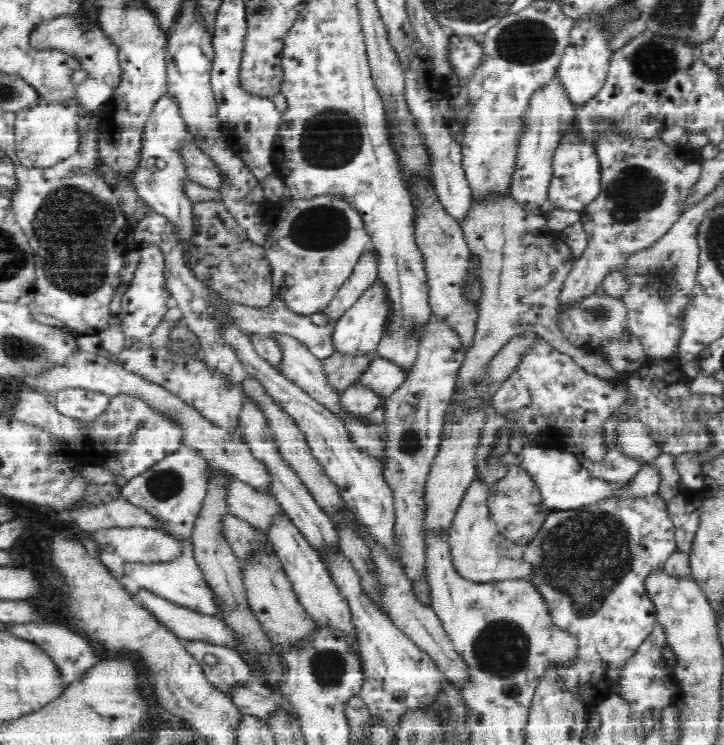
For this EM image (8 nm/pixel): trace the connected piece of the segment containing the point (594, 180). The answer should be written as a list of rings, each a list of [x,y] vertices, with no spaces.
[[[570,130],[564,135],[560,146],[553,156],[554,179],[552,179],[549,197],[557,208],[575,210],[579,213],[586,210],[589,204],[598,198],[601,191],[602,165],[594,146],[582,143],[576,137],[570,137]]]

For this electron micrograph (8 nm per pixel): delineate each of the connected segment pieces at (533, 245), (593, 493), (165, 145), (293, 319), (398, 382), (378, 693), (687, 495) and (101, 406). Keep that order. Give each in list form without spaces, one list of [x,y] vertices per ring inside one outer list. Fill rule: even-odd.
[[[510,196],[501,201],[474,201],[471,213],[461,227],[470,252],[476,259],[473,266],[478,273],[476,280],[480,285],[480,298],[477,300],[477,335],[473,347],[466,353],[457,387],[476,381],[502,344],[522,330],[537,332],[556,350],[570,356],[586,373],[600,379],[617,378],[617,373],[596,352],[572,344],[556,322],[558,294],[573,266],[568,259],[570,248],[560,235],[548,228],[544,217],[526,212]]]
[[[540,442],[523,445],[517,457],[517,466],[530,476],[540,491],[544,505],[552,511],[566,511],[570,508],[584,507],[606,499],[616,492],[616,485],[589,474],[589,470],[582,466],[580,460],[574,455],[556,446],[544,446]]]
[[[164,95],[154,107],[152,114],[146,121],[140,140],[140,158],[136,162],[136,168],[132,173],[124,175],[116,171],[111,164],[106,164],[98,158],[92,164],[91,172],[104,180],[104,183],[111,188],[118,188],[120,185],[130,185],[139,198],[142,198],[149,204],[152,214],[159,213],[164,215],[172,226],[174,226],[174,235],[178,239],[178,245],[184,251],[186,265],[193,272],[196,264],[196,256],[193,254],[194,244],[192,237],[196,232],[194,228],[194,213],[192,210],[192,200],[182,191],[182,184],[187,180],[187,173],[180,161],[178,148],[184,138],[190,137],[184,128],[184,120],[180,117],[178,105],[174,99]]]
[[[274,299],[268,306],[262,308],[246,306],[240,304],[232,304],[227,310],[235,320],[239,327],[246,333],[248,332],[261,332],[262,334],[272,334],[272,332],[281,332],[282,334],[289,334],[298,340],[301,340],[318,359],[332,356],[334,354],[334,347],[332,347],[332,330],[334,324],[328,323],[324,313],[316,313],[306,316],[298,316],[292,311],[288,310],[280,299]]]
[[[378,356],[369,361],[356,384],[379,397],[388,397],[405,382],[405,378],[405,374],[392,362]]]
[[[324,544],[316,548],[320,560],[324,563],[332,583],[344,597],[350,609],[350,623],[354,627],[356,648],[363,667],[363,685],[357,694],[371,714],[379,716],[383,724],[393,728],[398,726],[398,718],[408,708],[426,704],[434,698],[436,690],[444,682],[444,675],[424,650],[398,628],[394,621],[383,611],[376,598],[370,596],[364,588],[361,572],[354,566],[353,560],[346,556],[341,544]]]
[[[669,454],[658,455],[652,460],[651,464],[658,477],[660,477],[659,492],[664,494],[668,501],[668,511],[670,512],[670,520],[673,522],[675,537],[677,542],[677,550],[689,556],[694,544],[701,523],[702,502],[704,502],[704,494],[701,490],[690,489],[683,483],[681,474],[676,470],[675,457]]]
[[[66,388],[57,394],[58,411],[72,418],[82,419],[86,426],[90,418],[102,413],[111,397],[102,392],[85,390],[84,388]]]

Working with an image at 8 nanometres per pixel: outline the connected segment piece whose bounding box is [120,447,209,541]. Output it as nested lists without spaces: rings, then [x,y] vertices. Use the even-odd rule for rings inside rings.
[[[180,447],[127,482],[120,489],[120,494],[154,517],[154,521],[158,521],[160,528],[172,538],[177,541],[189,538],[209,487],[206,483],[206,464],[207,462],[194,449]]]

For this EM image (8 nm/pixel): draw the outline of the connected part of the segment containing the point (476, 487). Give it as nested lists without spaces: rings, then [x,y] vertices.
[[[474,481],[468,487],[453,518],[448,534],[452,567],[462,579],[475,583],[518,578],[518,576],[526,577],[532,568],[522,561],[524,546],[512,542],[498,532],[487,506],[487,492],[486,485]]]

